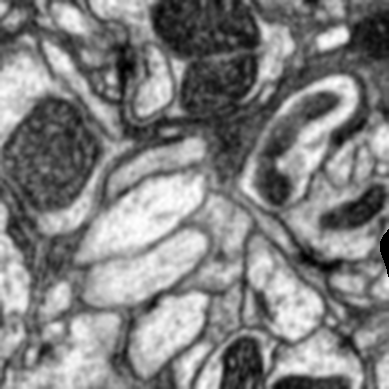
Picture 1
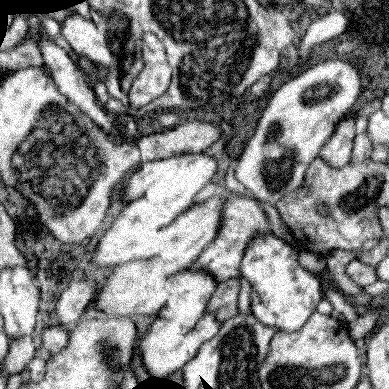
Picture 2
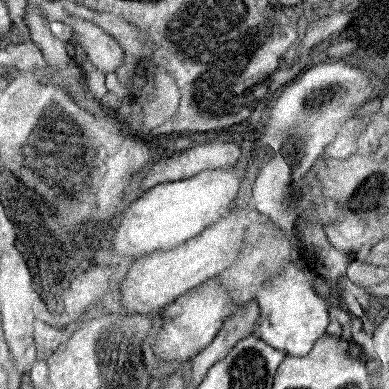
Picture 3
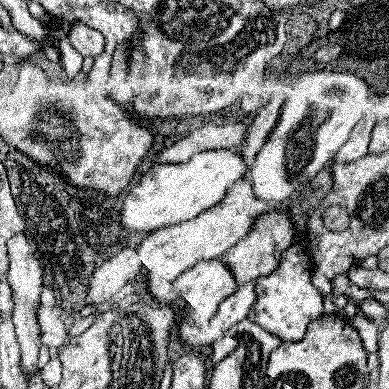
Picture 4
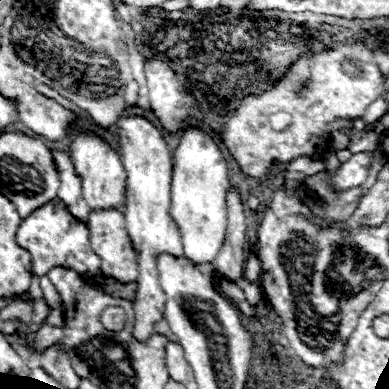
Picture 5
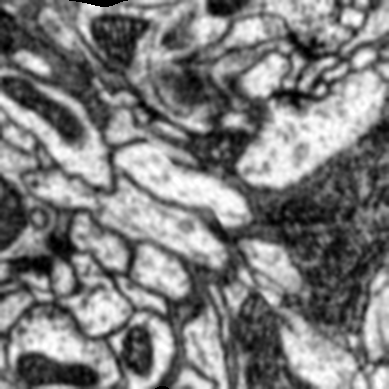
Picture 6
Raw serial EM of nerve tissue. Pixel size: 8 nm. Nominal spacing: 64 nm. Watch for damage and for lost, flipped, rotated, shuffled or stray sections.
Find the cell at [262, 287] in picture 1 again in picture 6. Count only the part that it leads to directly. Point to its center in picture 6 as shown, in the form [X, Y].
[98, 309]

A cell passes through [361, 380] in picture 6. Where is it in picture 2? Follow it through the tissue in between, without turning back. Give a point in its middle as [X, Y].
[38, 367]

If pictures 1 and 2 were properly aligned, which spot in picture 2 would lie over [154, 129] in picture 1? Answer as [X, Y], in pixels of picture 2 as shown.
[149, 117]

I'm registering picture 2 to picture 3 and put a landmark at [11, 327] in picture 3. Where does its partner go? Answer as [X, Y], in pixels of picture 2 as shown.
[11, 328]

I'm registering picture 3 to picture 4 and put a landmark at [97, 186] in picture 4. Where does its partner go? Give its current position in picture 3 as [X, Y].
[102, 203]

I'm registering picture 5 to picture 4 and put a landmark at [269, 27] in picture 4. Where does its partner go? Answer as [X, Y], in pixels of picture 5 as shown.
[312, 338]

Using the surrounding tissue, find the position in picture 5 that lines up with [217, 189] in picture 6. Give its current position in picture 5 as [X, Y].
[215, 186]

